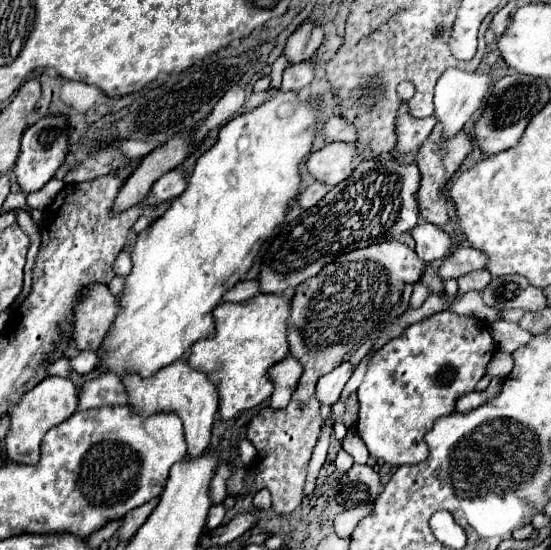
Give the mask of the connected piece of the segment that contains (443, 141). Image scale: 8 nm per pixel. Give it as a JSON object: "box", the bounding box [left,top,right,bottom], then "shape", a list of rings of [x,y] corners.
{"box":[415,124,473,226],"shape":[[[435,124],[433,132],[429,134],[429,138],[423,142],[423,146],[419,148],[415,162],[421,170],[421,188],[417,192],[417,202],[421,208],[421,216],[427,222],[433,222],[437,226],[445,226],[449,222],[449,206],[445,200],[445,186],[447,182],[453,178],[453,174],[459,170],[459,166],[463,164],[463,160],[473,152],[473,140],[471,136],[463,130],[459,130],[453,138],[445,136],[445,130],[441,124]]]}

